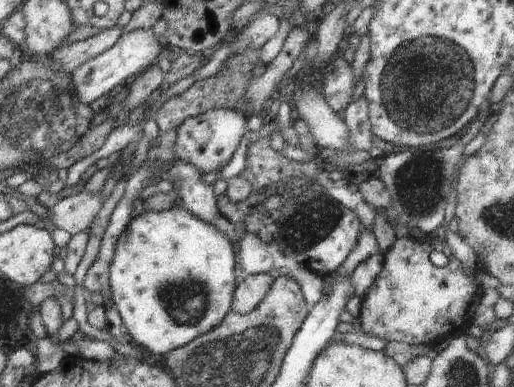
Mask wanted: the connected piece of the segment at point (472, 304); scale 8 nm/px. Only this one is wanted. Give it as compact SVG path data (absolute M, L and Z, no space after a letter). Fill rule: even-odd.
M427 234L425 237L416 238L411 235L396 238L385 254L383 254L383 266L380 273L374 279L374 283L366 290L361 302L360 312L355 320L360 322L362 332L366 335L376 335L388 342L404 342L413 346L435 346L444 337L452 339L452 336L464 334L472 323L475 309L480 305L483 290L476 282L474 269L464 267L442 240L436 243ZM444 251L448 257L448 264L437 267L430 260L430 252Z

